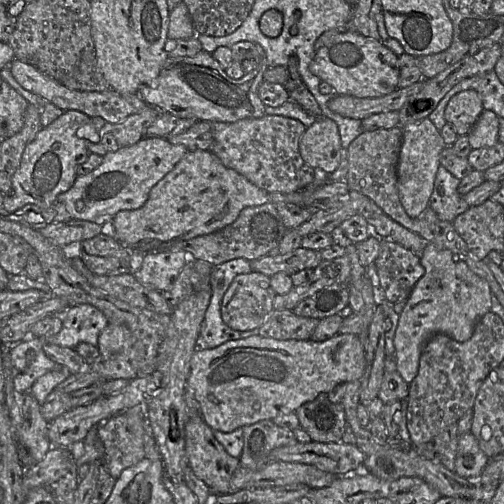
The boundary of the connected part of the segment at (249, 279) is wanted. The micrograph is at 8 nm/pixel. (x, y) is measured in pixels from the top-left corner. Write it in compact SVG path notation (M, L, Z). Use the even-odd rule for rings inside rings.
M255 271L237 275L221 300L221 318L233 330L257 330L274 310L275 296L276 293L270 284L270 277Z

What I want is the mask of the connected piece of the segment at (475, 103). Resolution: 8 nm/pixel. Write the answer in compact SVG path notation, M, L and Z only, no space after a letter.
M465 90L449 100L444 116L459 136L465 136L471 131L483 110L479 94L475 90Z

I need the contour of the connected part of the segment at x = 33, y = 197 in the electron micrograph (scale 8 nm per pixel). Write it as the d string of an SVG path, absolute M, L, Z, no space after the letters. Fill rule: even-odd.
M64 111L50 125L42 128L24 149L18 169L12 176L11 191L5 194L2 207L14 212L27 204L50 207L57 196L66 192L74 183L77 167L84 163L90 152L88 146L98 143L106 121L90 117L80 111Z

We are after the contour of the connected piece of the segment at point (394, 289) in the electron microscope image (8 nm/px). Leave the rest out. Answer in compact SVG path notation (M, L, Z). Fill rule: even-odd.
M380 239L380 252L374 262L380 287L391 303L407 301L418 280L425 274L419 254L388 239Z

